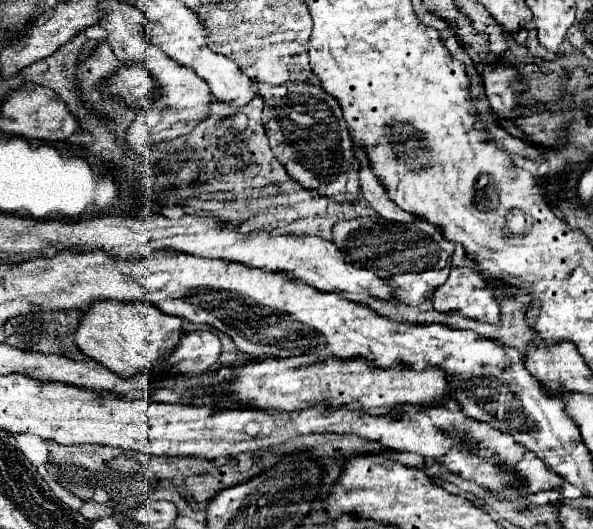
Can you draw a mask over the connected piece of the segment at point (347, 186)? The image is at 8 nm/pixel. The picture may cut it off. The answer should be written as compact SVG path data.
M308 81L302 83L284 83L284 85L258 85L258 95L264 99L264 111L262 111L262 123L266 129L266 135L270 139L270 147L276 155L276 159L286 167L288 175L298 181L304 189L314 189L320 195L336 201L336 203L356 203L362 197L360 187L360 161L354 157L352 139L346 129L346 121L342 117L342 109L338 101L318 85L312 85Z

